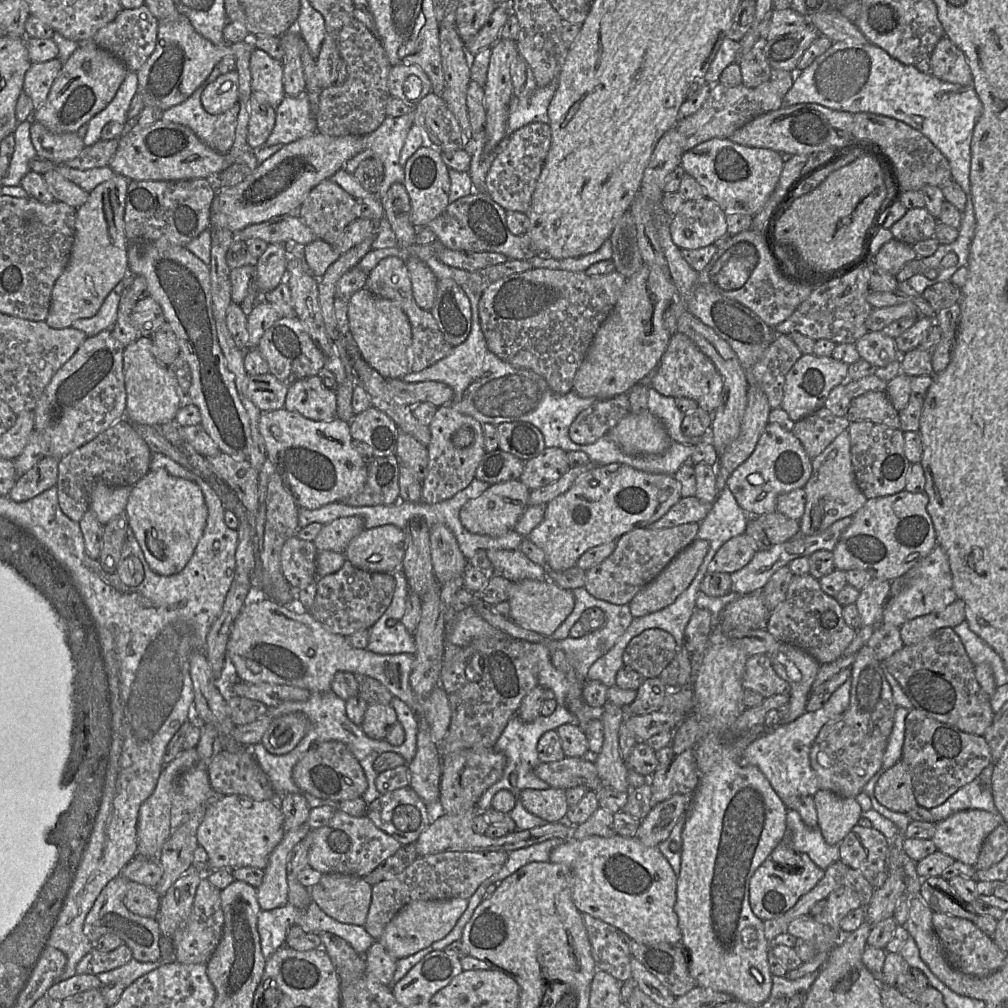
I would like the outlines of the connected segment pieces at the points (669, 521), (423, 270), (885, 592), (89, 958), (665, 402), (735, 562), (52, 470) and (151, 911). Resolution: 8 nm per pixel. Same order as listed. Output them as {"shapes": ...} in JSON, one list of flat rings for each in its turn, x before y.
{"shapes":[[[696,496,681,497,669,511,648,527,652,529,672,528,686,523,700,523,710,510,709,504]],[[411,256,405,262,416,304,424,310,431,310,434,304,438,279,432,270,417,257]],[[872,576,867,584,859,590,859,596,855,602,861,626,879,626,882,624,884,608,889,598,890,582]],[[125,944,111,952,100,952,92,949,78,963,76,973,97,976,100,973,122,967,131,959,133,959,131,950]],[[650,385,647,391,645,410,661,420,671,441,692,446,702,442,702,436,689,437,681,431,684,413,677,408,674,398,658,393]],[[746,533,732,537,718,549,707,572,733,573,748,564,757,550,754,540]],[[46,456,17,479,9,497,15,502,28,501,56,486,57,478,58,459]],[[128,881,124,904,133,914,156,918,160,899,156,888]]]}

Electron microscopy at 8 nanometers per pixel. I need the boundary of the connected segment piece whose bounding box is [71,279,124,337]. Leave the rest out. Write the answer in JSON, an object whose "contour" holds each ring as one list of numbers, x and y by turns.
{"contour":[[124,279,121,280,107,295,98,312,91,318,73,322,72,327,92,337,103,330,111,330,117,319,120,296,124,290]]}

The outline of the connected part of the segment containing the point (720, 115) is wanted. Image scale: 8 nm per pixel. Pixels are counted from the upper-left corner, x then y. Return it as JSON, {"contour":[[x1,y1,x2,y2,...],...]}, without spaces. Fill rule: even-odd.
{"contour":[[770,81,750,88,743,83,738,86,725,86,718,82,712,84,709,94,701,108,687,118,677,121,676,130,686,138,686,150,713,138,728,138,737,129,753,119,778,110,782,107,782,97,779,96]]}

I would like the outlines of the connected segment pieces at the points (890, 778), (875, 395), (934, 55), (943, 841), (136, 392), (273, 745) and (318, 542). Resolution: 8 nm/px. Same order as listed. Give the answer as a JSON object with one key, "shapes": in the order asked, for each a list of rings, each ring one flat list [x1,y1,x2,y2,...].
{"shapes":[[[900,760,892,767,880,771,874,786,874,798,891,811,908,814,917,806,908,766]],[[885,391,868,392,851,400,846,418,851,422,868,420,900,429,899,412]],[[943,37,930,55,931,73,938,79,972,86,973,76,965,54,947,37]],[[963,810,936,823,931,840,938,851,974,867,984,840,1001,823,1005,822,1000,814]],[[141,336,124,347,123,373,127,394,125,418,130,423,157,427,175,420,181,408,181,394,169,369,162,366,153,355,151,337]],[[301,712,277,717,264,733,261,744,271,754,287,754,298,745,310,727,309,719]],[[359,516,339,518,322,527,313,544,318,552,331,550,345,552,350,542,364,530,364,521]]]}

